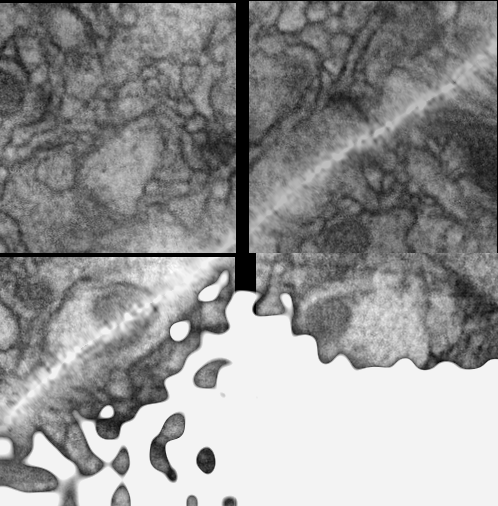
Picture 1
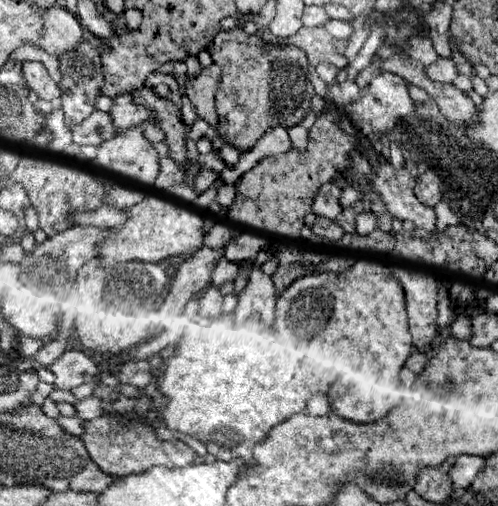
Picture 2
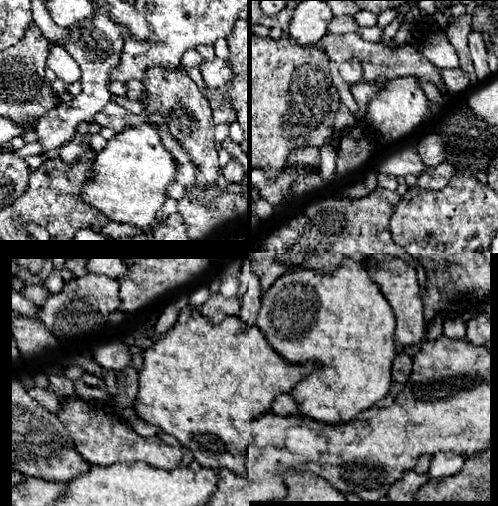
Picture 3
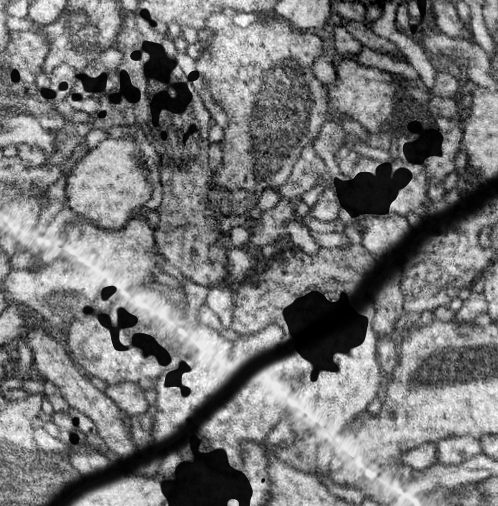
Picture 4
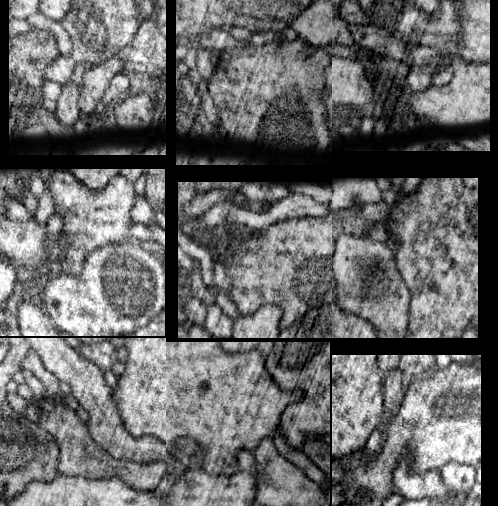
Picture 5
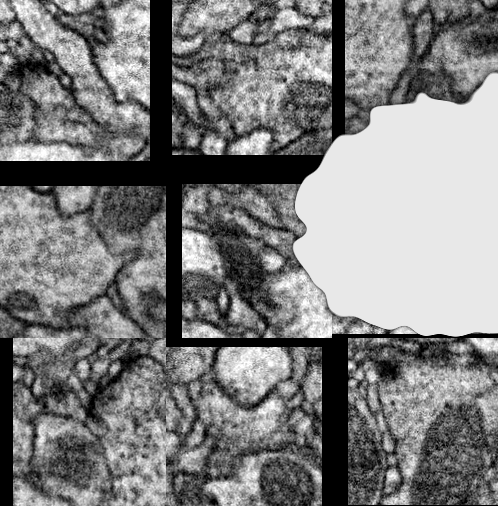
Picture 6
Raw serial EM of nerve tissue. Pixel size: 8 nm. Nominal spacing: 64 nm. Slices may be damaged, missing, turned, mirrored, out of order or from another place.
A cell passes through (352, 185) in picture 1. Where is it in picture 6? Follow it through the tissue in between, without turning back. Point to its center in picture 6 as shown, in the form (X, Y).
(310, 3)

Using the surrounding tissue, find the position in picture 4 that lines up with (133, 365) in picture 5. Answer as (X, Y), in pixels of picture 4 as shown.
(157, 407)

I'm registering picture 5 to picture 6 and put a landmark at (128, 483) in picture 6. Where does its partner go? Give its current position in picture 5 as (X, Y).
(427, 301)

